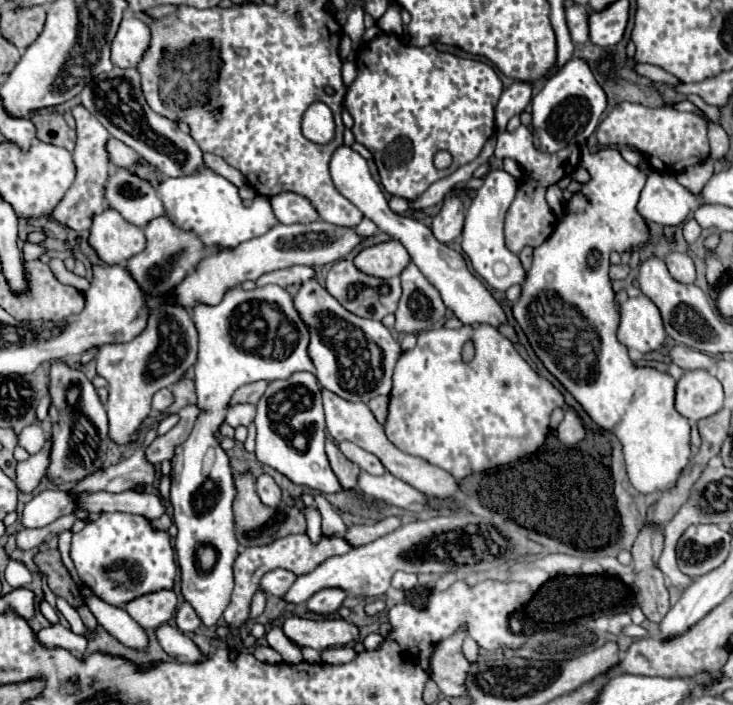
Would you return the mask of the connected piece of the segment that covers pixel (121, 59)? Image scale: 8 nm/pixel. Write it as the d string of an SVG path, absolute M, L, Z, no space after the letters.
M127 14L119 30L111 42L111 62L117 68L133 68L141 60L149 46L149 26L135 18L133 14Z

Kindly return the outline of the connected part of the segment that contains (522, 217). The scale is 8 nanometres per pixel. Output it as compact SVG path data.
M519 126L515 132L499 132L497 134L494 156L501 159L513 158L515 162L519 163L519 166L523 166L525 172L525 177L520 181L517 196L505 216L505 244L511 252L519 254L525 246L543 244L555 230L557 218L545 202L545 192L551 184L557 184L563 176L569 176L575 168L579 168L581 150L577 146L567 146L555 154L539 152L533 146L531 132L525 126Z

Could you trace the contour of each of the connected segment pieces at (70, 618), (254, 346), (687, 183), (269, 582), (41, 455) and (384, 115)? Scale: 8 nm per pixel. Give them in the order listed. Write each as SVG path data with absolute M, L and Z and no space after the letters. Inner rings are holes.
M57 597L56 607L70 624L70 629L73 633L83 635L87 631L87 628L85 627L77 610L71 607L66 600Z
M235 286L227 290L223 300L217 306L207 304L195 304L191 308L191 318L195 322L195 328L199 332L199 356L195 364L195 388L197 388L197 406L201 408L201 416L197 418L197 424L191 432L191 436L177 446L173 456L173 470L171 470L171 504L173 504L173 522L179 528L179 534L175 538L175 552L177 562L181 568L181 592L185 600L195 608L199 618L205 626L215 626L221 618L223 610L229 604L231 592L233 592L233 562L239 554L239 544L235 540L233 532L233 498L235 498L235 486L233 486L233 472L229 466L227 454L221 450L215 434L227 414L227 402L231 394L245 384L251 382L273 382L277 378L289 378L295 372L307 370L313 372L315 366L309 358L307 346L309 346L309 330L303 326L303 320L299 318L299 312L295 310L293 296L281 288L281 286L261 286L253 290L243 290L241 286ZM201 554L213 554L213 564L207 566L201 560Z
M707 158L705 162L701 162L701 164L697 164L697 166L691 166L691 168L683 170L683 172L679 172L679 174L677 174L677 180L679 180L685 188L689 188L691 192L699 192L699 190L705 186L705 182L711 178L713 166L715 166L715 162L713 162L711 158Z
M271 570L267 572L261 582L259 582L259 590L265 594L265 596L281 596L287 592L287 588L291 586L291 582L295 582L295 574L289 572L289 570Z
M47 438L45 446L37 454L29 456L23 462L17 462L17 466L15 466L15 484L17 484L19 492L31 494L31 492L37 490L37 486L39 486L39 482L45 476L47 466L49 466L49 452L51 452L51 440Z
M381 34L379 38L359 48L359 54L355 56L355 64L357 64L357 78L347 90L345 108L355 120L353 126L355 140L363 144L367 150L371 150L381 176L381 184L393 196L415 200L433 182L447 178L459 166L473 162L479 156L485 142L495 132L493 112L503 92L503 82L499 80L495 70L485 62L457 58L447 52L437 52L433 44L425 48L405 46L397 36ZM439 150L447 150L453 156L451 168L437 170L433 166L433 156Z

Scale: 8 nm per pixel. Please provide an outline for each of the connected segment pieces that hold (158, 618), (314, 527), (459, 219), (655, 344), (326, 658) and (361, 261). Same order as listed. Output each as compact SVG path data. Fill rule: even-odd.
M171 590L153 592L141 598L135 598L125 606L129 616L145 630L155 630L167 624L177 608L177 596Z
M305 506L305 508L301 508L301 514L305 516L305 522L307 522L307 536L313 542L319 542L319 538L323 536L323 532L321 532L321 512L317 510L317 506Z
M451 194L443 202L439 214L433 218L431 228L435 238L443 244L457 238L463 232L463 218L465 218L465 206L457 194Z
M627 298L621 306L621 324L617 330L617 338L623 346L639 350L643 354L663 348L667 334L663 328L659 308L647 298Z
M341 646L341 648L327 648L321 652L321 660L325 664L347 664L357 656L357 652L351 646Z
M389 240L389 242L375 244L375 246L361 250L353 258L353 262L355 262L357 270L363 270L369 276L393 278L405 270L405 266L411 262L411 258L401 242Z

